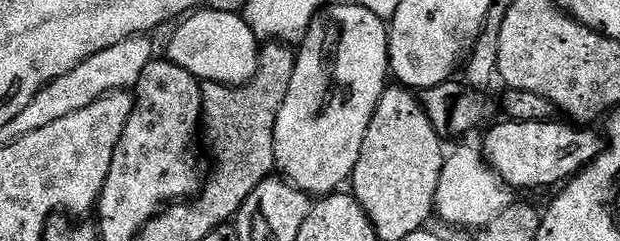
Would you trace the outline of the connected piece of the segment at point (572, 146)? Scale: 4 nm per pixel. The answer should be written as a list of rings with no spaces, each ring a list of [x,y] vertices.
[[[500,120],[500,123],[485,136],[484,146],[482,145],[482,153],[493,172],[516,192],[532,190],[535,186],[559,187],[567,183],[569,178],[576,177],[580,171],[592,165],[601,149],[601,135],[599,138],[592,128],[577,128],[560,120],[551,122]]]

